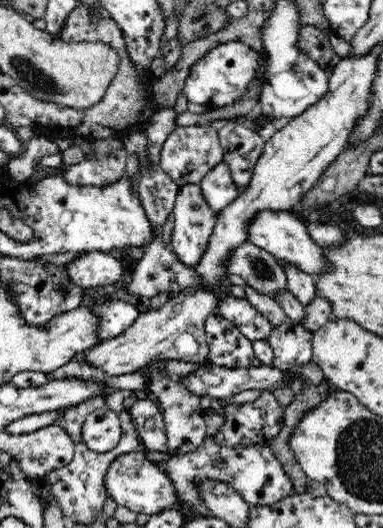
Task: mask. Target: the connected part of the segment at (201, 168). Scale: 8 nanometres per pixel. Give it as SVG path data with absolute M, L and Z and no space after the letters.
M217 125L177 126L165 139L160 152L160 167L180 188L185 184L200 184L201 180L223 161L223 147Z

